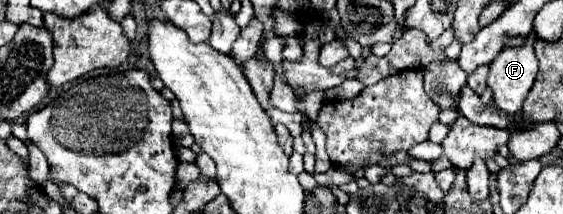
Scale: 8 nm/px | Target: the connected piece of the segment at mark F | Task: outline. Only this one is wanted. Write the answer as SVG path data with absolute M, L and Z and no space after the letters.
M531 31L529 35L523 37L521 45L505 47L489 65L487 85L493 89L493 101L503 113L515 115L517 111L521 111L523 99L527 97L529 89L535 83L535 77L537 77L537 57L535 57L535 47L533 47L535 41L537 41L537 35L535 31Z

